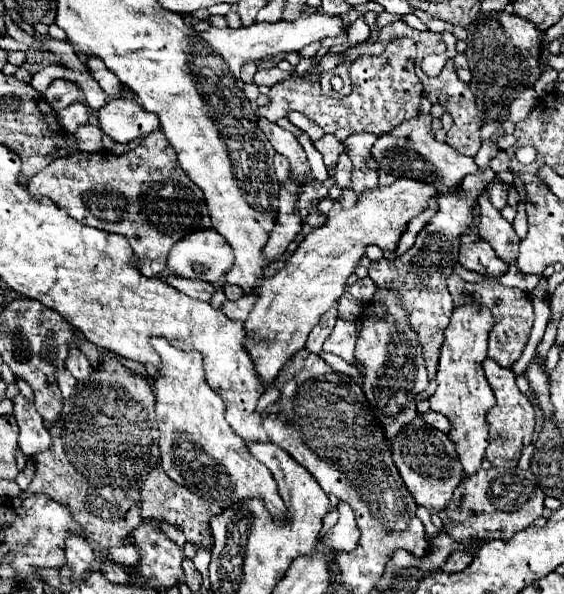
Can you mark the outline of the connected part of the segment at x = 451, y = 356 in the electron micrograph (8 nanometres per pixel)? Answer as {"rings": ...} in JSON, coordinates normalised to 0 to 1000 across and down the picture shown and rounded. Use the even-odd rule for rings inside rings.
{"rings":[[[828,497],[824,503],[828,507],[821,513],[803,517],[800,540],[789,554],[789,571],[782,581],[778,618],[775,618],[775,658],[761,668],[761,678],[768,692],[778,692],[796,702],[803,715],[796,736],[810,753],[828,803],[839,800],[846,790],[853,790],[853,776],[867,742],[860,699],[878,682],[878,665],[871,662],[853,611],[863,601],[863,567],[871,547],[878,547],[878,537],[871,534],[871,524],[860,513],[853,513],[842,500]]]}

